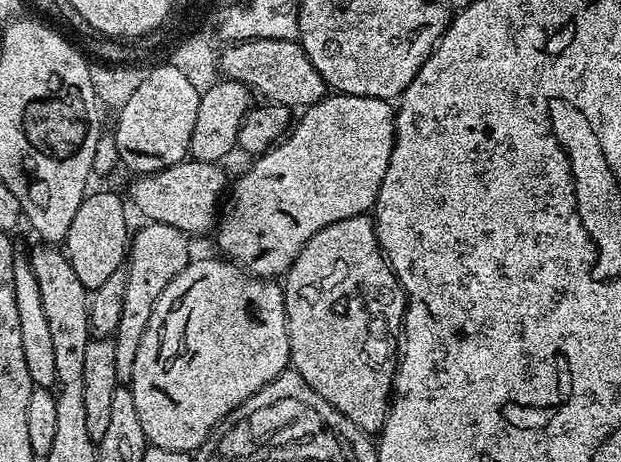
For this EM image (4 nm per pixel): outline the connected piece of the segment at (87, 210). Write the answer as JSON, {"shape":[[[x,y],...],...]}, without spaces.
{"shape":[[[90,192],[79,211],[75,211],[75,220],[63,242],[63,252],[69,258],[71,271],[75,271],[79,283],[83,283],[86,291],[98,289],[116,269],[126,264],[131,228],[125,218],[126,202],[123,197],[122,201],[117,193]]]}

